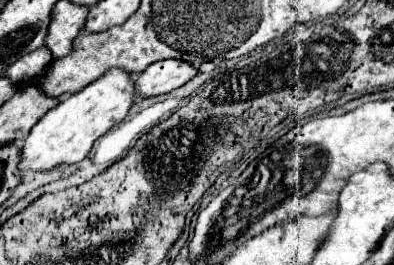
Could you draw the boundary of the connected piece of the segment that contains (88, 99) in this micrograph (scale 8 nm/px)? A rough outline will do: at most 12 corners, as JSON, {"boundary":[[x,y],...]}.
{"boundary":[[108,69],[22,145],[22,171],[82,161],[128,115],[134,77]]}

